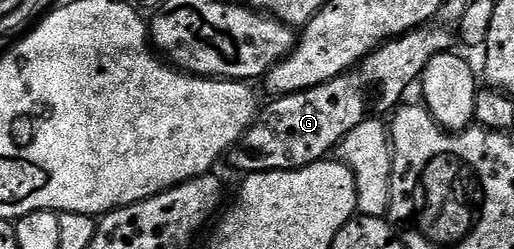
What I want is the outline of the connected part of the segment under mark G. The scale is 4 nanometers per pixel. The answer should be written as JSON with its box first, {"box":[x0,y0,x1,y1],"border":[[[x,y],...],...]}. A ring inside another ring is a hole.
{"box":[226,23,457,175],"border":[[[429,23],[401,37],[385,41],[380,48],[368,54],[363,66],[365,78],[353,75],[336,77],[313,89],[277,96],[269,105],[267,102],[244,138],[228,150],[226,161],[240,175],[247,175],[301,169],[325,160],[331,154],[328,152],[331,149],[333,152],[340,140],[354,131],[354,127],[361,125],[369,114],[391,114],[405,100],[404,92],[423,78],[434,55],[451,53],[457,48],[457,34],[447,28],[451,29],[444,23]],[[368,109],[372,113],[368,113]]]}

